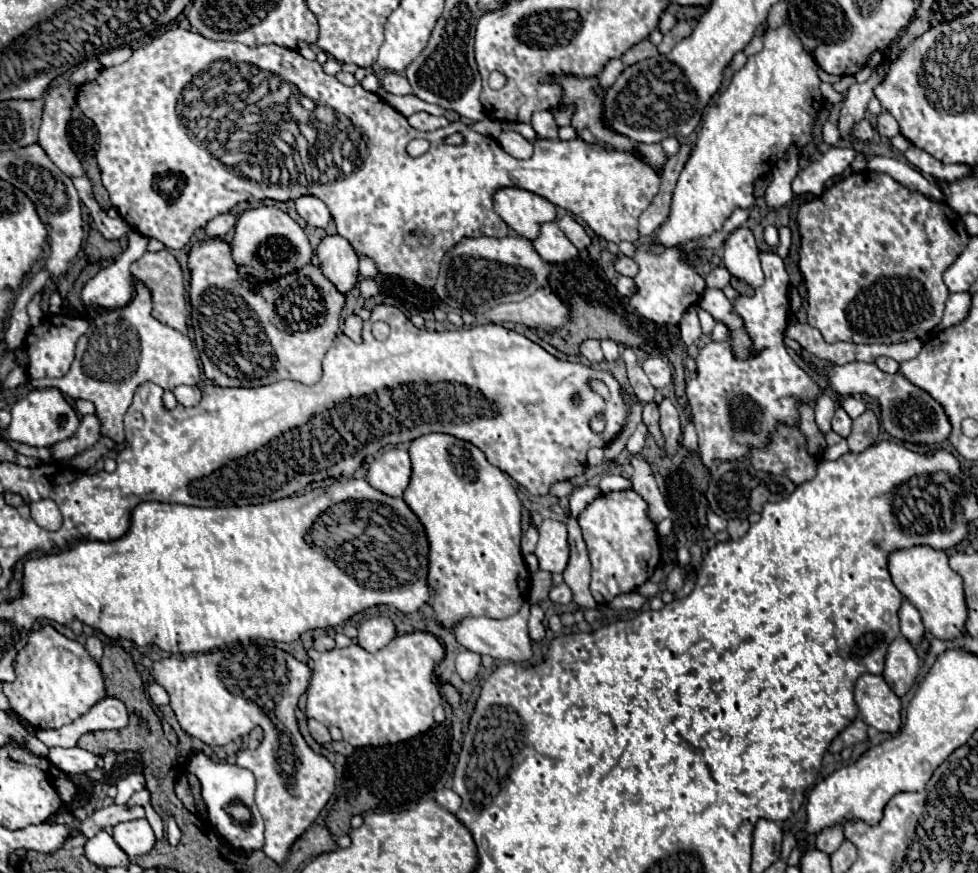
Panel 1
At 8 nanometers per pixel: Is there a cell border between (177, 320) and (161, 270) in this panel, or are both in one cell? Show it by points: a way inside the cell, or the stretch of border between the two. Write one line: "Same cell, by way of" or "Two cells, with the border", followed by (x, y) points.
Same cell, by way of (167, 296)

